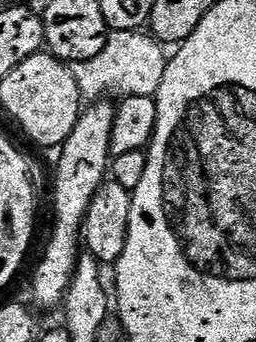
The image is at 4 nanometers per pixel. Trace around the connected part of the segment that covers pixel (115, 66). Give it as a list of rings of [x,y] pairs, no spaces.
[[[143,30],[112,31],[106,49],[102,49],[98,57],[90,57],[90,61],[71,64],[74,77],[78,81],[81,100],[100,101],[105,97],[112,97],[108,95],[114,94],[115,91],[120,97],[155,96],[168,68],[168,59],[163,50],[165,51],[165,48],[151,34]]]

